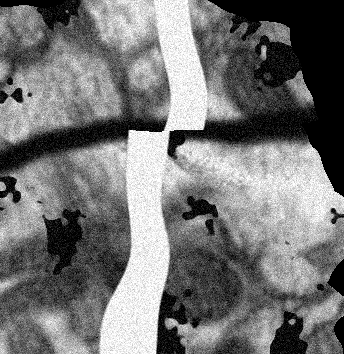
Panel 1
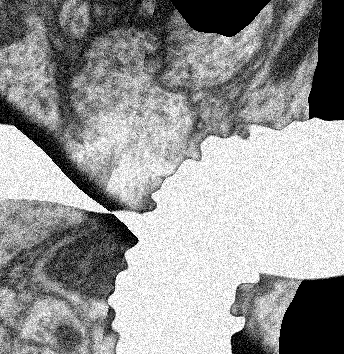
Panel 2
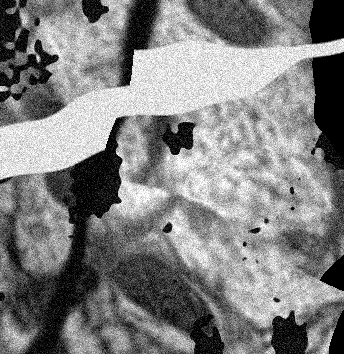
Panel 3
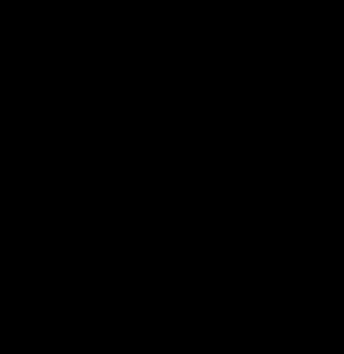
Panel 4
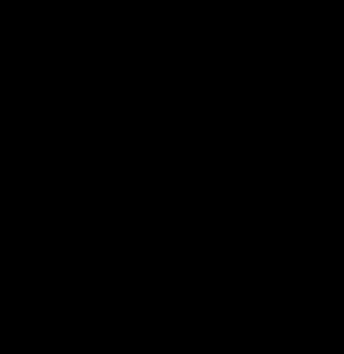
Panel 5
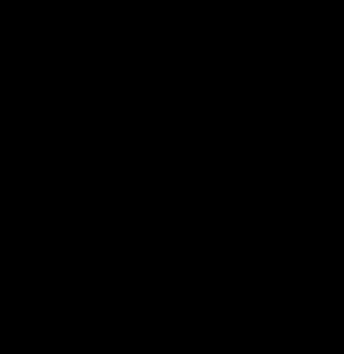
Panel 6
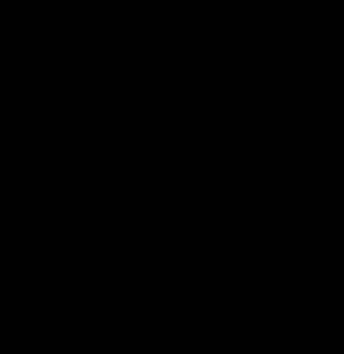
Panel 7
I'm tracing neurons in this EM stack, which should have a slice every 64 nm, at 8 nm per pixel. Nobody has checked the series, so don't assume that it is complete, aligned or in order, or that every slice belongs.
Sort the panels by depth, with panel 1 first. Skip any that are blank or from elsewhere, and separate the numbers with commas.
1, 3, 2

